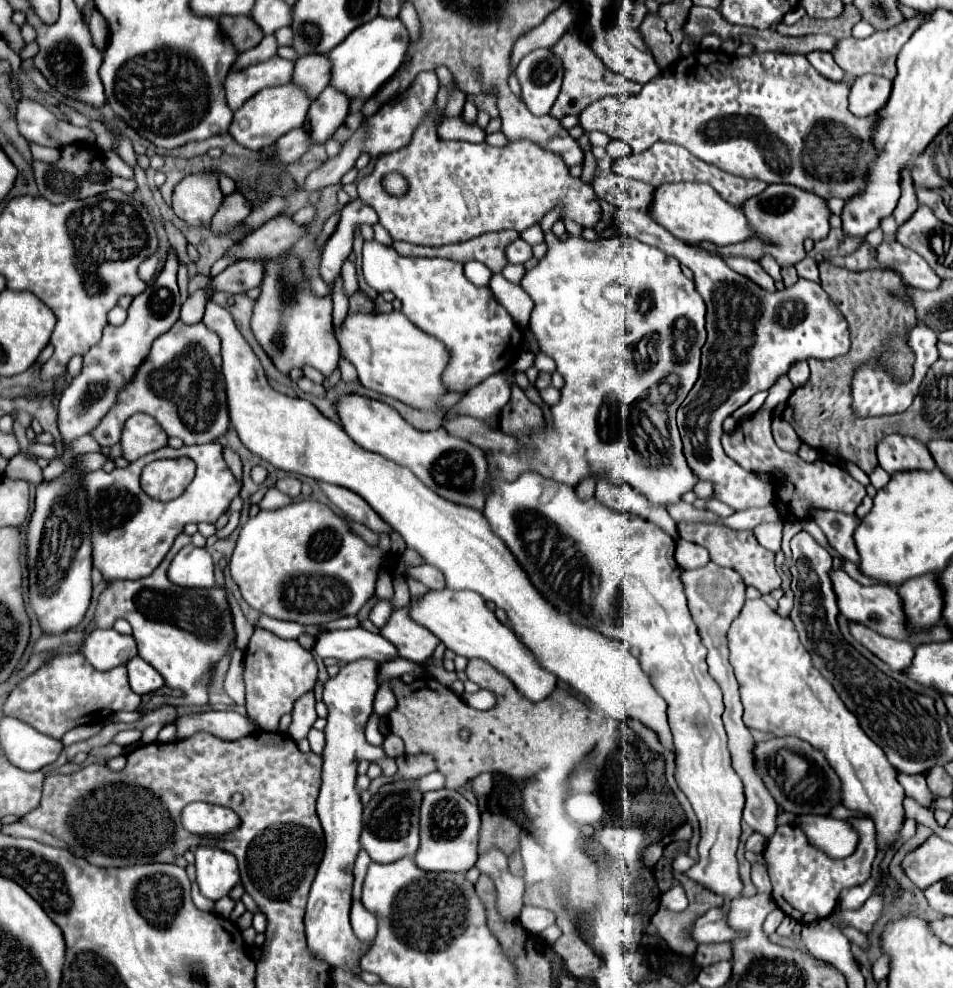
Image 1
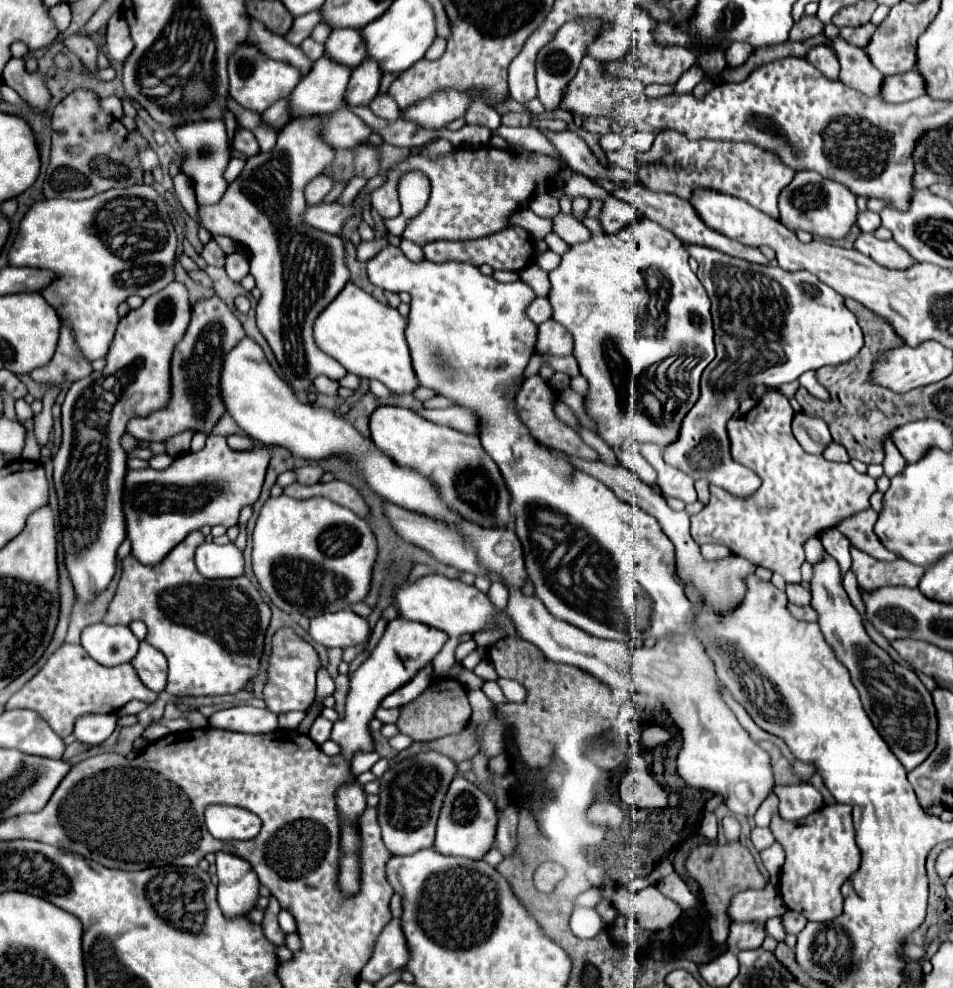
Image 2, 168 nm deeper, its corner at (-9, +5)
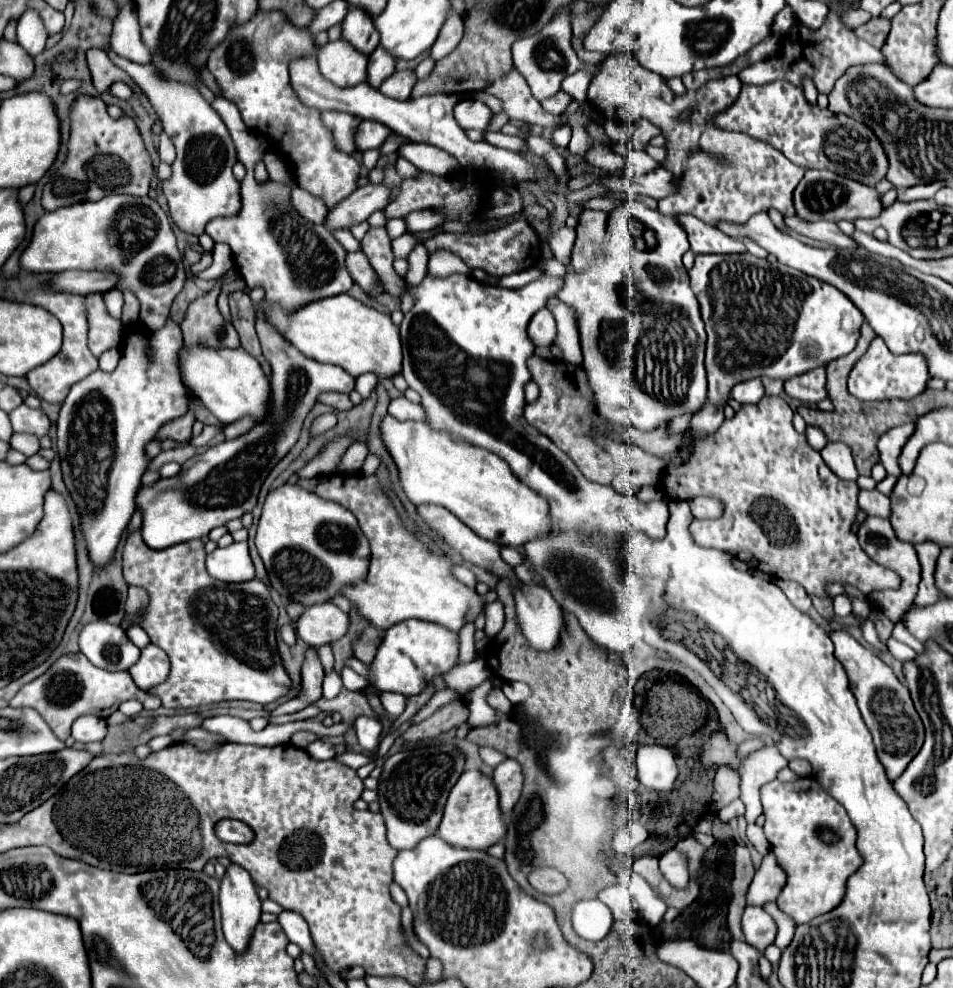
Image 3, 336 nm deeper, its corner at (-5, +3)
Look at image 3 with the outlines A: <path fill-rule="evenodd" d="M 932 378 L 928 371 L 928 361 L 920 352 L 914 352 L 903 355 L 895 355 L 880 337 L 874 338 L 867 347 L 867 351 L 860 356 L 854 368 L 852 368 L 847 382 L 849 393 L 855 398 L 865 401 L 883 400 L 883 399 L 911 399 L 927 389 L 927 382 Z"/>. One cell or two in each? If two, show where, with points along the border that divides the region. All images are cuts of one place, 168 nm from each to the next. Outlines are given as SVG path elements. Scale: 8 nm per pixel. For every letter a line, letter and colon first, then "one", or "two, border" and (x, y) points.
A: one

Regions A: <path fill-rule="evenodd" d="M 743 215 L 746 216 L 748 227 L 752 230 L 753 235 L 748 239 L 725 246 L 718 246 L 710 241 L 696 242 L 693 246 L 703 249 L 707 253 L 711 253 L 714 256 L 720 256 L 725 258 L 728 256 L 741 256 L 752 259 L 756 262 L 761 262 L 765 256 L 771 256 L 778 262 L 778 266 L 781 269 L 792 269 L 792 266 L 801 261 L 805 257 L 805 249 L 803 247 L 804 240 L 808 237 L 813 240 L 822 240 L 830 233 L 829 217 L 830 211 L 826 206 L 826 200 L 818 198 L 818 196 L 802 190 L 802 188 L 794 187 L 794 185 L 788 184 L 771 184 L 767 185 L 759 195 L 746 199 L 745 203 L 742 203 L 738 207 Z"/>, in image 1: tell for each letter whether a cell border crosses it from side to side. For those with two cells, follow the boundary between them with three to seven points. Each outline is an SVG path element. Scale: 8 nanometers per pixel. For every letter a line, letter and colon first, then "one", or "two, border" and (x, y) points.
A: one

